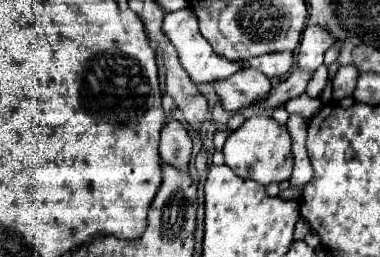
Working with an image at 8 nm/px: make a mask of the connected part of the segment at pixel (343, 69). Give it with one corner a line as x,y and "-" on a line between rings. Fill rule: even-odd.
341,65
337,75
335,75
335,83
333,83
333,99
341,101
343,97
353,95
357,85
357,71
351,65

